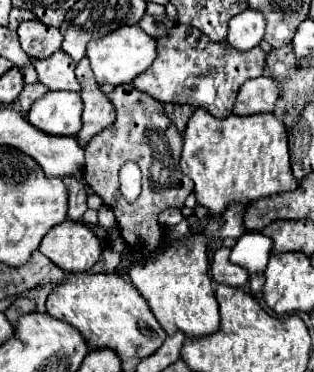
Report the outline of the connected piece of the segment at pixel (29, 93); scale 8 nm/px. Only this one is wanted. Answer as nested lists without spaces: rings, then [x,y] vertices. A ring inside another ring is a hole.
[[[36,82],[36,84],[24,86],[24,90],[22,90],[20,96],[18,96],[18,102],[20,102],[22,110],[28,112],[30,106],[32,106],[32,102],[36,102],[36,98],[38,98],[38,96],[44,96],[44,94],[46,94],[46,88],[44,88],[40,82]]]

